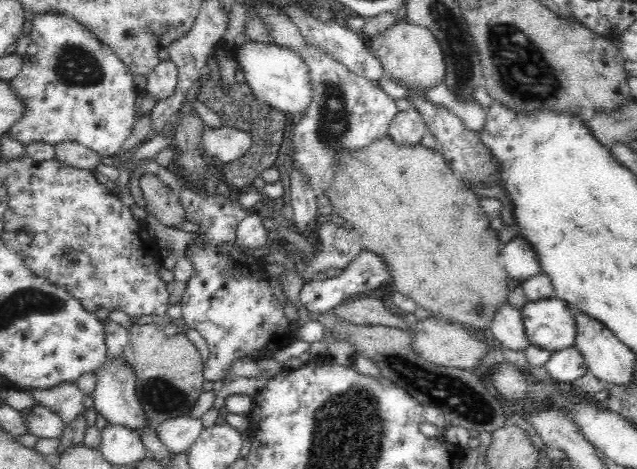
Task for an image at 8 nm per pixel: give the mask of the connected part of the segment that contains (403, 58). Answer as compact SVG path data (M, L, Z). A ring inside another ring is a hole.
M405 18L391 26L384 34L368 42L368 48L380 60L384 76L406 88L429 90L444 80L446 66L434 34L421 26L411 25Z

